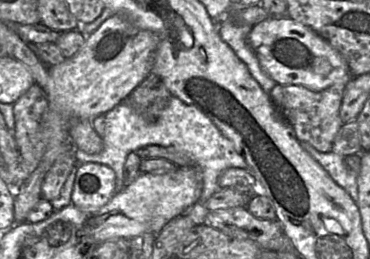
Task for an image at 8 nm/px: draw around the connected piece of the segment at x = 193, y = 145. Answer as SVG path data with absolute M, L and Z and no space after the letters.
M176 96L170 97L168 106L161 110L155 121L145 121L125 101L106 112L104 117L106 128L102 136L103 150L98 154L87 154L80 150L74 150L77 163L95 162L109 166L115 172L116 193L118 193L124 188L124 165L129 153L136 152L148 145L175 148L188 156L202 175L201 197L184 213L191 218L195 225L206 224L205 219L209 210L205 207L205 203L221 189L218 183L219 175L228 168L241 168L249 171L249 165L245 158L235 150L233 142L221 133L210 118L194 105L189 105Z

